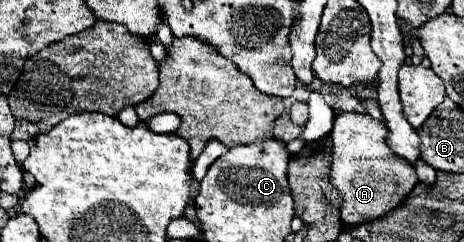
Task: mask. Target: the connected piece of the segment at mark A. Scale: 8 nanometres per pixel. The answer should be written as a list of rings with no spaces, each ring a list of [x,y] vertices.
[[[341,113],[331,131],[331,181],[343,193],[345,225],[361,225],[393,211],[419,181],[415,169],[403,157],[397,157],[387,145],[387,127],[367,113]]]

